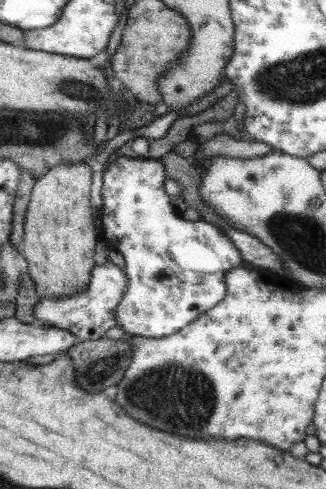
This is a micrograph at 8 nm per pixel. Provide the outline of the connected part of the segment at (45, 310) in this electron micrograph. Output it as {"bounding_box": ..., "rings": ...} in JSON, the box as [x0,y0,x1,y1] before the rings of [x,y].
{"bounding_box":[32,260,127,341],"rings":[[[106,260],[103,264],[94,265],[89,283],[82,292],[65,296],[65,298],[40,298],[32,312],[36,320],[35,324],[67,330],[78,341],[98,339],[109,328],[117,325],[114,311],[126,289],[127,276],[124,269]]]}

